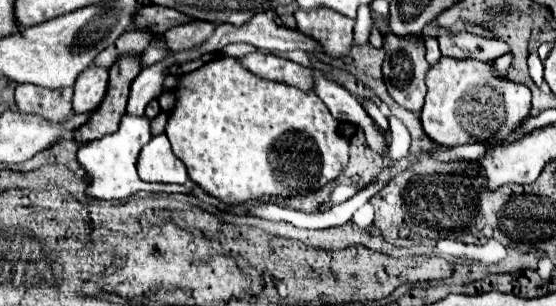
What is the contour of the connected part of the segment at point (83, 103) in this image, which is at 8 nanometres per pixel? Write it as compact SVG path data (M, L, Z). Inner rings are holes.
M88 66L74 84L72 108L74 112L92 112L102 102L108 88L108 70L102 66Z

